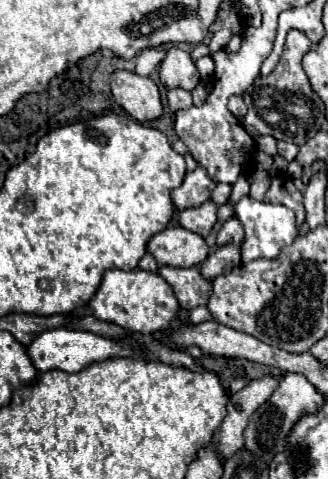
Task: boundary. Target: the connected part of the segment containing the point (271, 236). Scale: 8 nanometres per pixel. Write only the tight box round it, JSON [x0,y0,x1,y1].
[236,196,298,262]

